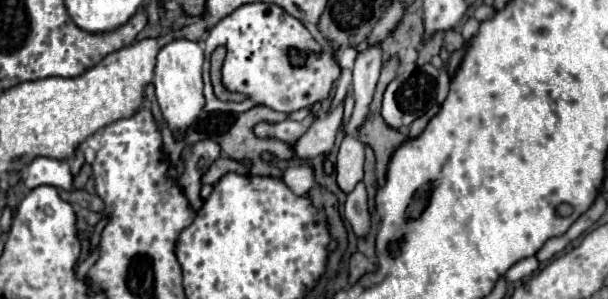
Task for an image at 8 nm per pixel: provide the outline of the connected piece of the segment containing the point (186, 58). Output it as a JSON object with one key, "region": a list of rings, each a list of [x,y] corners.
{"region":[[[172,39],[164,47],[160,47],[156,57],[154,69],[154,87],[156,99],[162,109],[164,121],[174,131],[174,137],[180,139],[184,131],[194,123],[196,115],[204,109],[204,95],[202,95],[202,63],[204,63],[204,49],[200,41],[190,39]]]}

